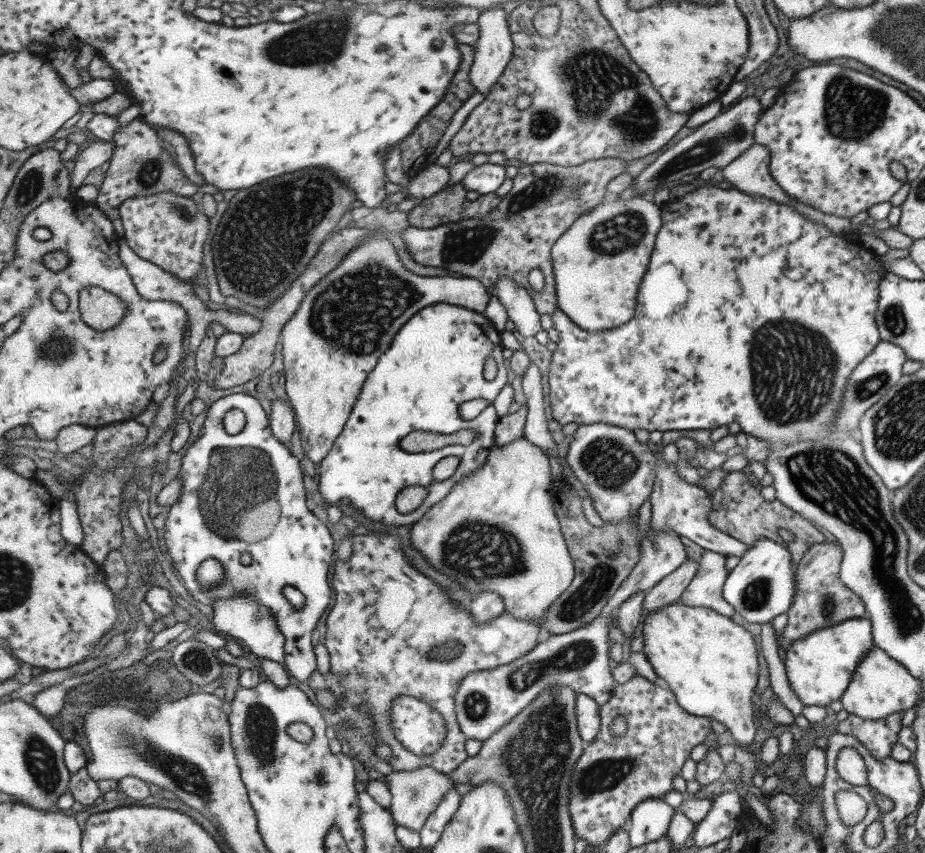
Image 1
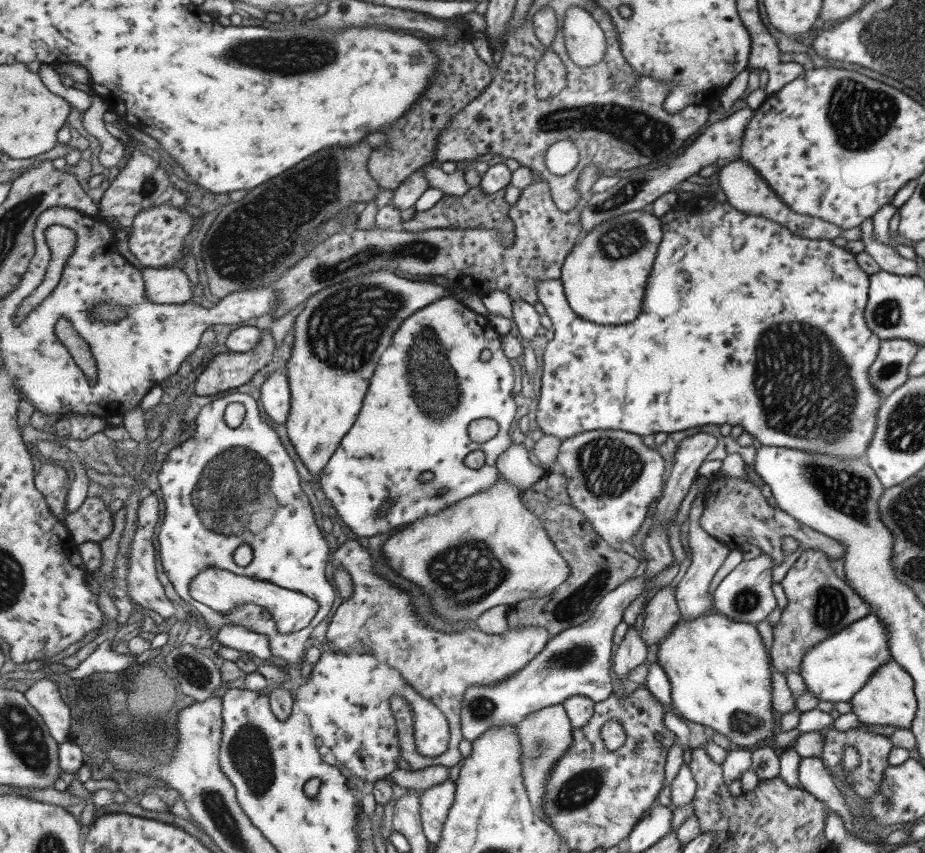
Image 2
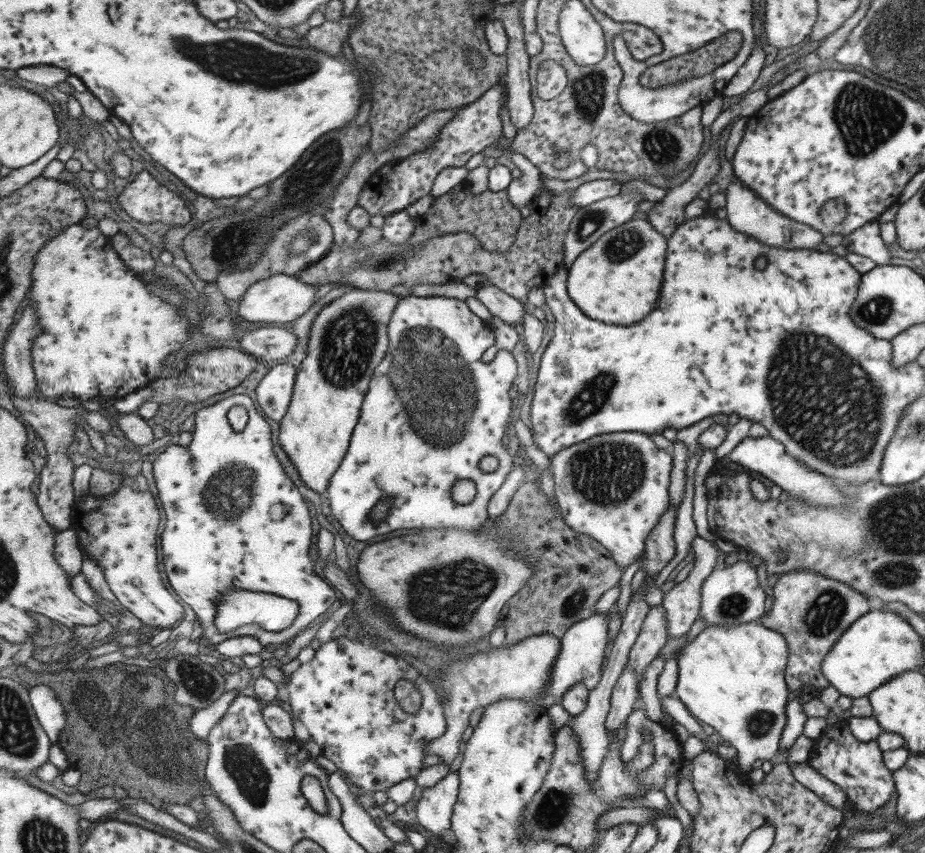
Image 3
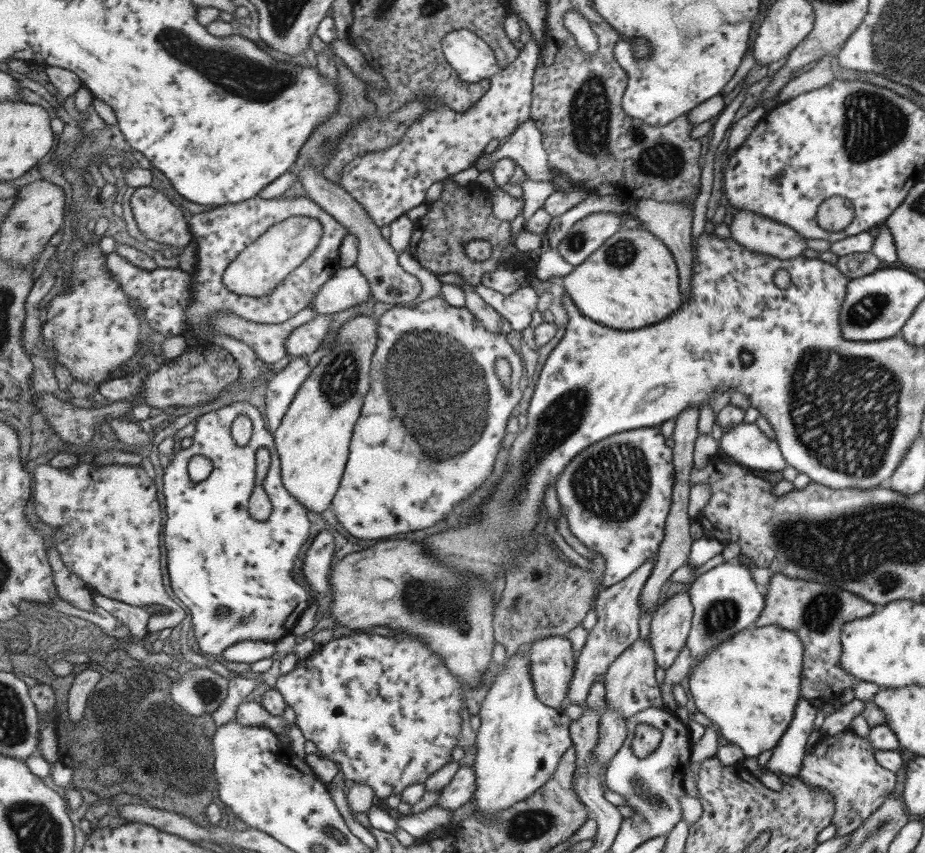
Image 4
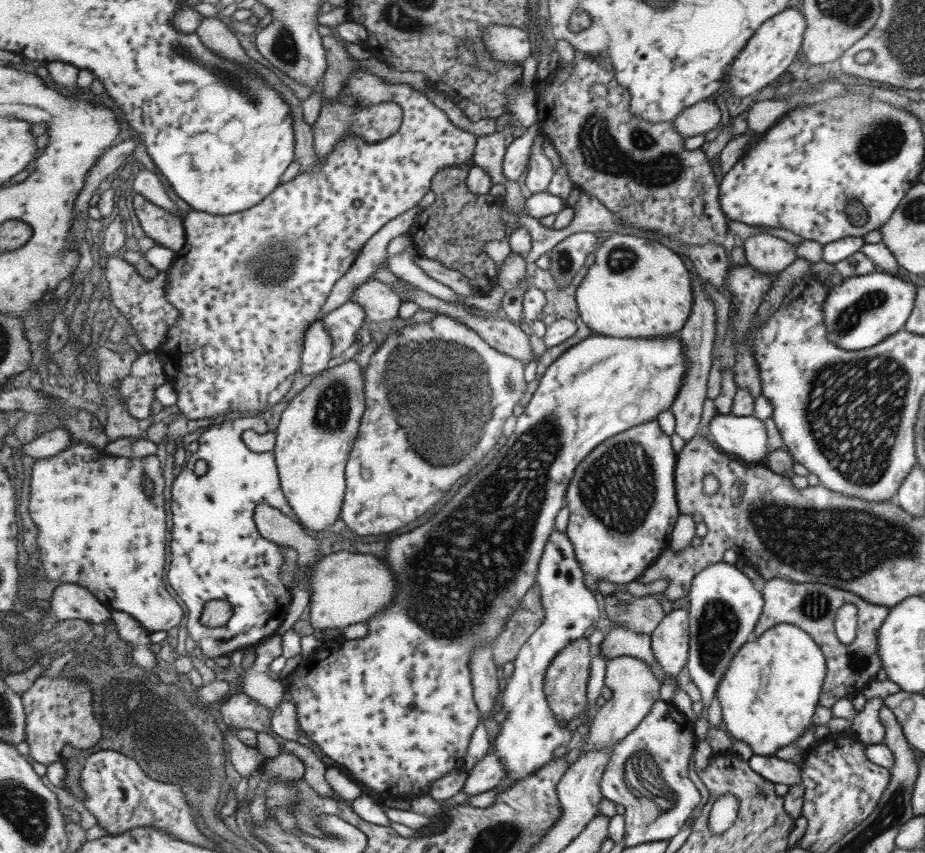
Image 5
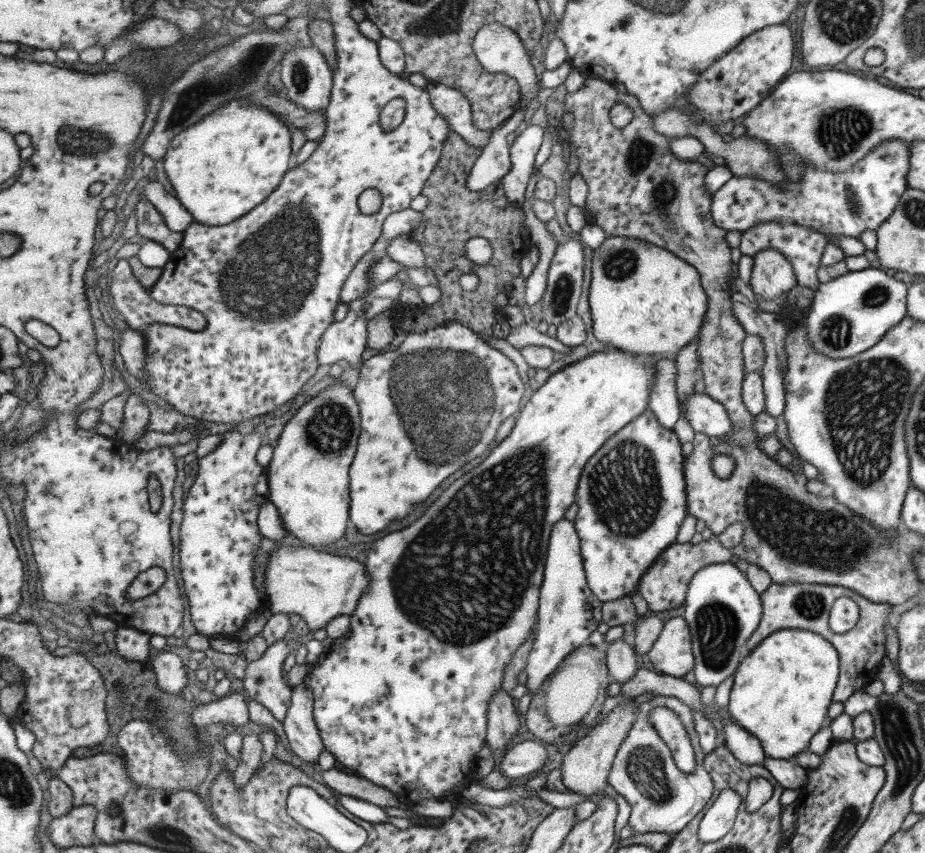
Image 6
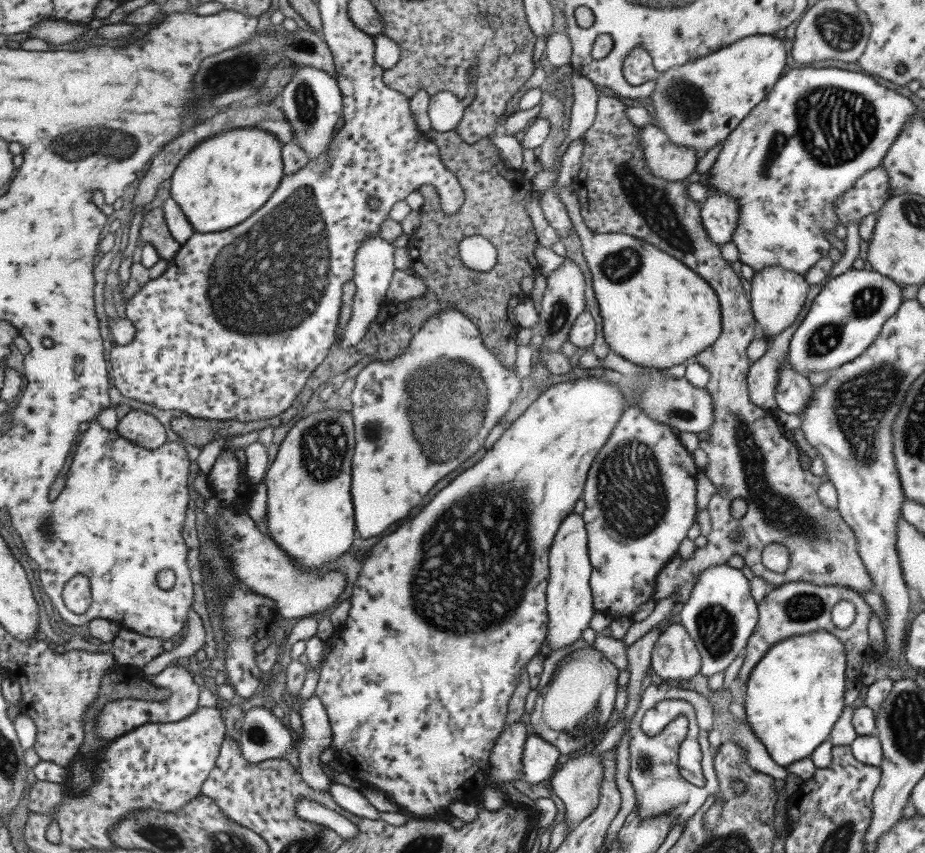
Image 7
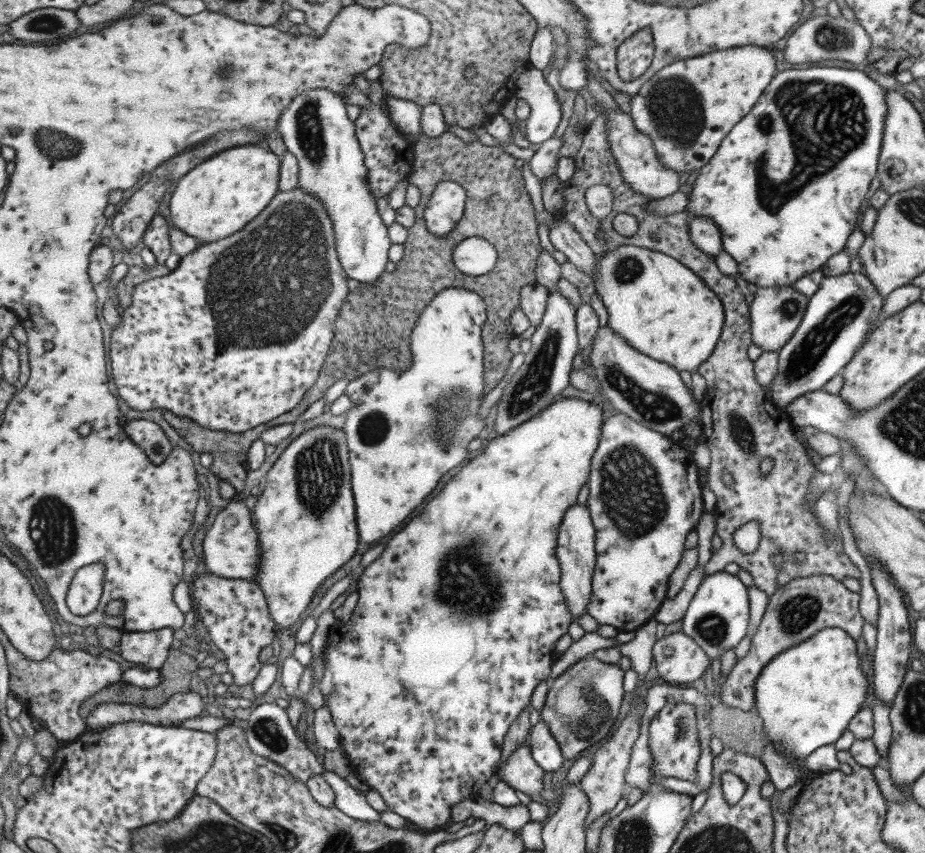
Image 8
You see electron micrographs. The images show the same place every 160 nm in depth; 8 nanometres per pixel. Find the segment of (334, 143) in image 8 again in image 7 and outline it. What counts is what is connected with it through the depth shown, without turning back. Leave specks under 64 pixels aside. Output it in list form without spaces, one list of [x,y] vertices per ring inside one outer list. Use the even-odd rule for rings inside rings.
[[[301,65],[292,82],[273,103],[284,111],[296,134],[293,141],[309,155],[310,160],[328,152],[340,131],[337,130],[337,124],[344,116],[344,93],[335,76],[320,67]],[[373,236],[371,240],[365,240],[365,246],[362,246],[356,258],[356,274],[354,282],[357,286],[357,295],[355,295],[354,309],[349,320],[348,327],[344,333],[344,339],[339,345],[342,349],[359,344],[363,337],[368,333],[369,325],[375,322],[381,310],[381,304],[386,301],[386,295],[392,285],[395,268],[395,249],[394,244],[384,240],[383,236]]]

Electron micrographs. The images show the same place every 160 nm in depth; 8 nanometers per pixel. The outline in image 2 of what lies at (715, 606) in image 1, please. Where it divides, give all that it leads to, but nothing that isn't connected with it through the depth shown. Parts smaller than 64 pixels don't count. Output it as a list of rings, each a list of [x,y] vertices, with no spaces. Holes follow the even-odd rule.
[[[699,493],[695,496],[695,500],[690,504],[690,511],[688,512],[688,547],[691,551],[691,561],[685,574],[677,585],[674,587],[674,599],[680,614],[680,618],[684,620],[693,620],[695,617],[712,612],[712,595],[709,595],[709,582],[713,578],[713,574],[723,560],[727,556],[729,550],[725,547],[721,540],[717,540],[709,536],[700,526],[699,517],[701,516],[704,507],[704,494]]]

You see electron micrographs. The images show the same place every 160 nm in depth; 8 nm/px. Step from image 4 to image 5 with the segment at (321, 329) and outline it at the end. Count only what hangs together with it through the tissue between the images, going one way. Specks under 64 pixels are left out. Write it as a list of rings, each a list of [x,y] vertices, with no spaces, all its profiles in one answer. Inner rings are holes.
[[[347,302],[337,310],[327,313],[321,320],[321,329],[333,337],[333,358],[337,362],[355,340],[366,319],[366,310],[359,302]]]

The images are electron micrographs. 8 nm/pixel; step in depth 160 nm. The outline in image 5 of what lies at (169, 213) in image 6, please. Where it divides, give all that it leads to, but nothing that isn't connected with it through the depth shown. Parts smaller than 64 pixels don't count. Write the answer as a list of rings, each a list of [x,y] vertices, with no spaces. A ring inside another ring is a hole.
[[[143,168],[134,179],[132,186],[136,195],[144,196],[149,202],[156,203],[157,206],[176,214],[177,217],[185,217],[185,211],[181,211],[179,206],[169,198],[161,178],[155,172]]]

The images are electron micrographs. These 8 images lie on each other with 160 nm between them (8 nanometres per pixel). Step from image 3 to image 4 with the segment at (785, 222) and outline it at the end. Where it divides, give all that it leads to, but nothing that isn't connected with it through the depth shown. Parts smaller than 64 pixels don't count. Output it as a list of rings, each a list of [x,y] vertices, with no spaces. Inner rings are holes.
[[[737,210],[729,233],[735,243],[751,253],[779,260],[799,257],[806,248],[806,240],[793,229],[746,210]]]

